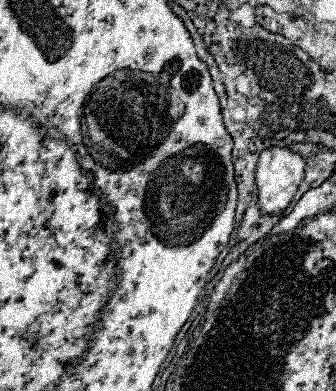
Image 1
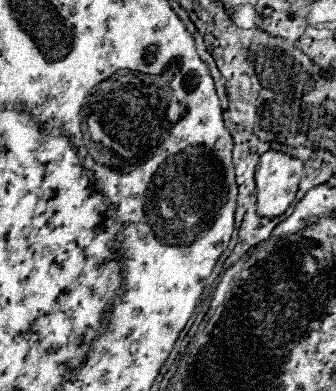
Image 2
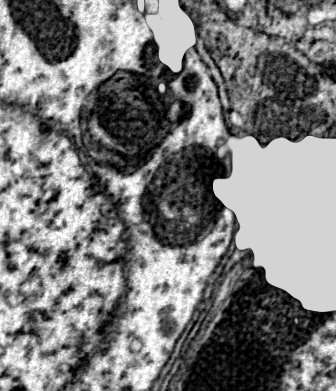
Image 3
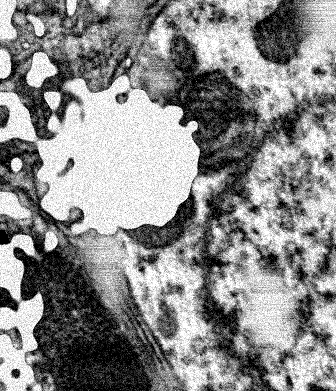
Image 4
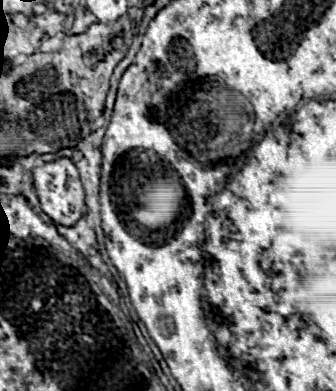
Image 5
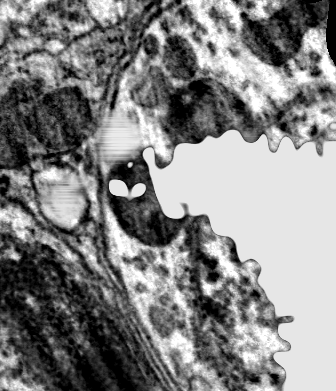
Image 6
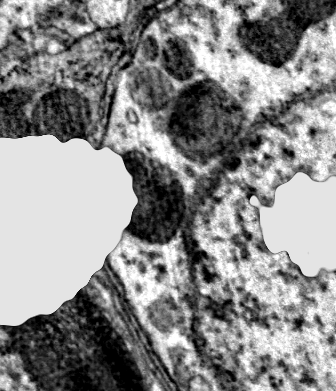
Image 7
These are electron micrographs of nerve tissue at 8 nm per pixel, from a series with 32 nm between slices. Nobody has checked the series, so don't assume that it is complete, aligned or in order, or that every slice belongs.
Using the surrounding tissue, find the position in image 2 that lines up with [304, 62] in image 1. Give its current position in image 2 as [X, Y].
[304, 62]

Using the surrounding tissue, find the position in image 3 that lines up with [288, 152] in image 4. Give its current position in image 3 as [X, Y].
[47, 152]

